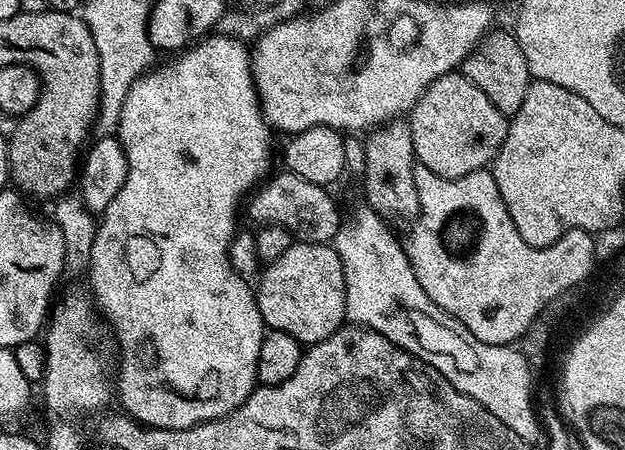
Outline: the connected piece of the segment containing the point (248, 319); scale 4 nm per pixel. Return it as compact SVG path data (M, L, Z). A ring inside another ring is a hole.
M212 33L168 59L171 60L164 67L156 66L140 76L125 97L117 138L125 149L127 180L118 190L117 197L113 197L113 201L109 201L107 208L98 216L85 277L96 308L109 324L117 343L119 339L119 347L123 350L119 355L119 375L117 371L117 403L119 399L120 405L123 406L120 408L140 425L172 431L228 415L233 409L237 409L237 405L247 400L257 386L257 353L261 353L265 324L255 300L252 284L250 287L247 284L250 282L233 269L229 249L237 230L235 214L241 211L245 196L254 192L260 180L268 174L273 131L259 107L259 94L255 91L255 82L251 76L249 47L244 40Z

